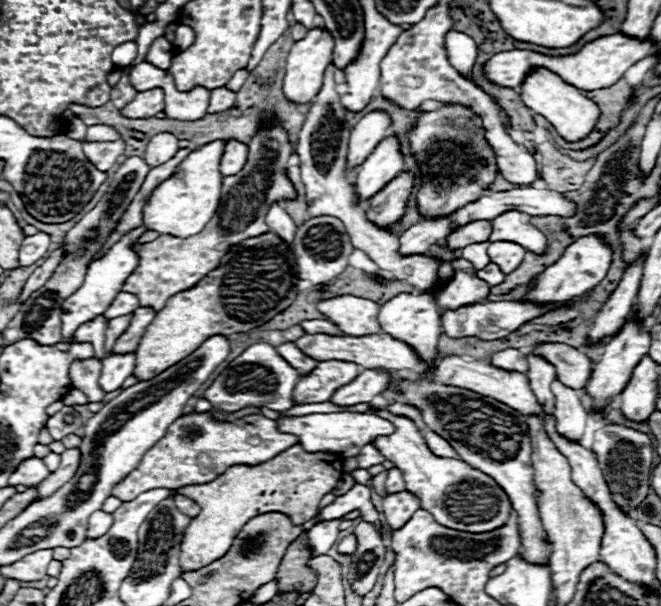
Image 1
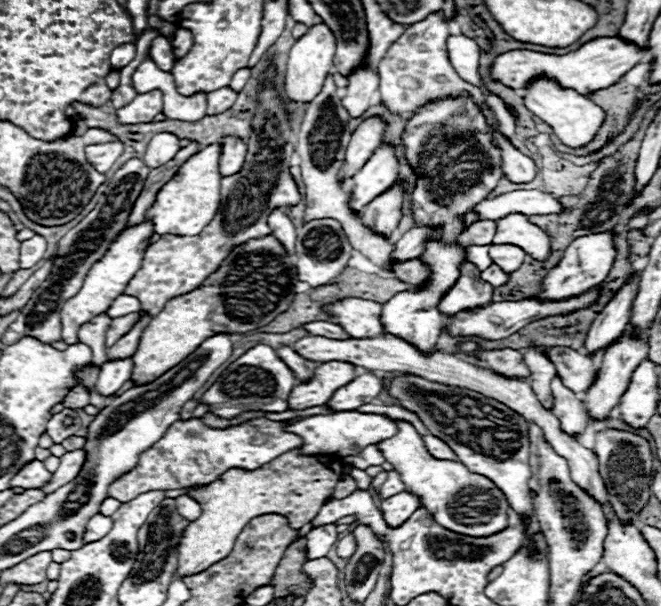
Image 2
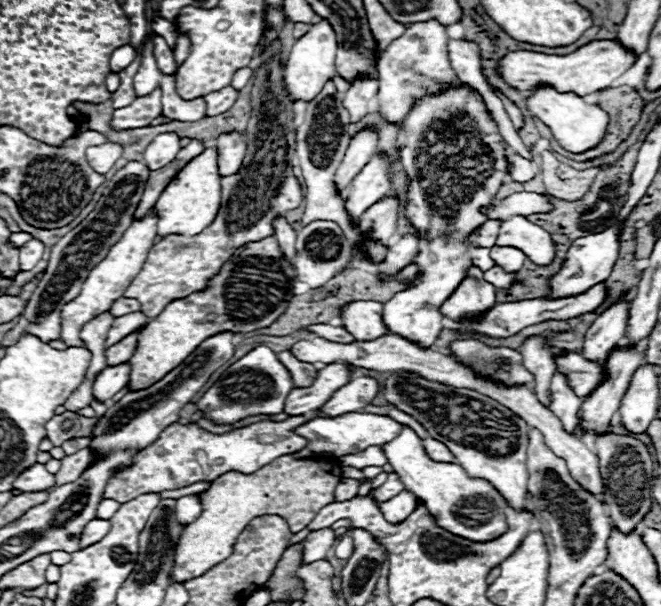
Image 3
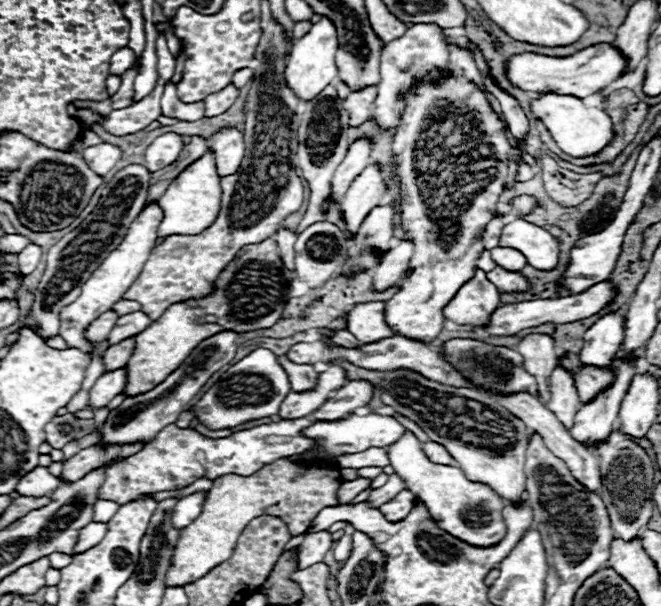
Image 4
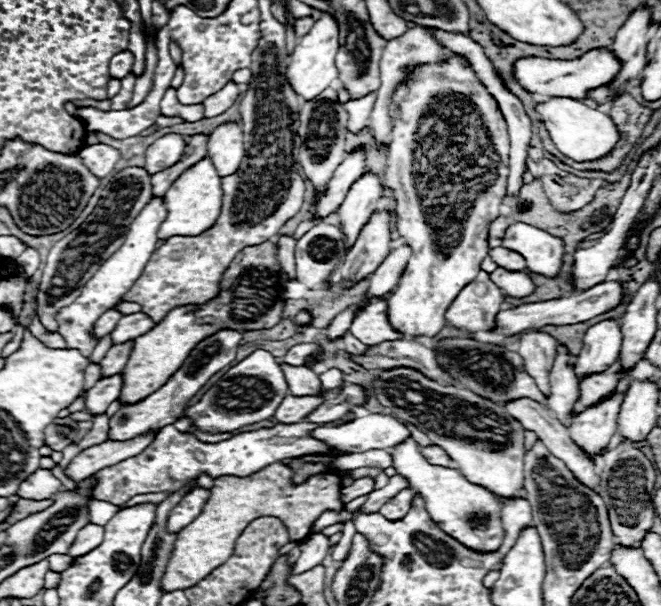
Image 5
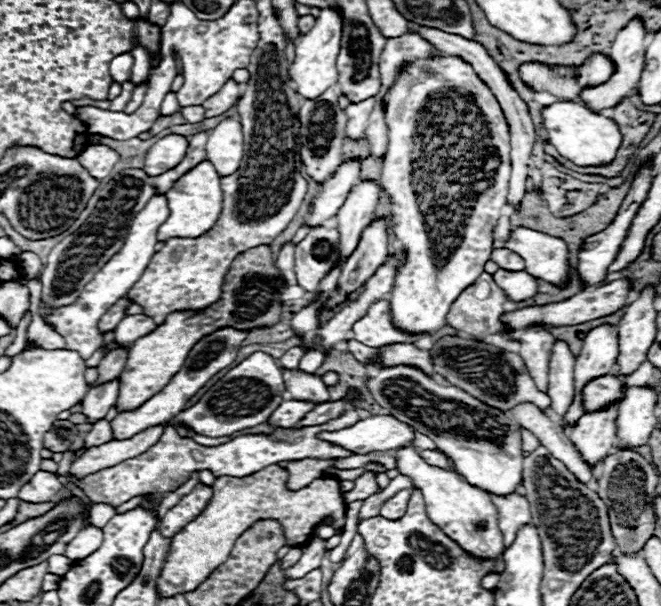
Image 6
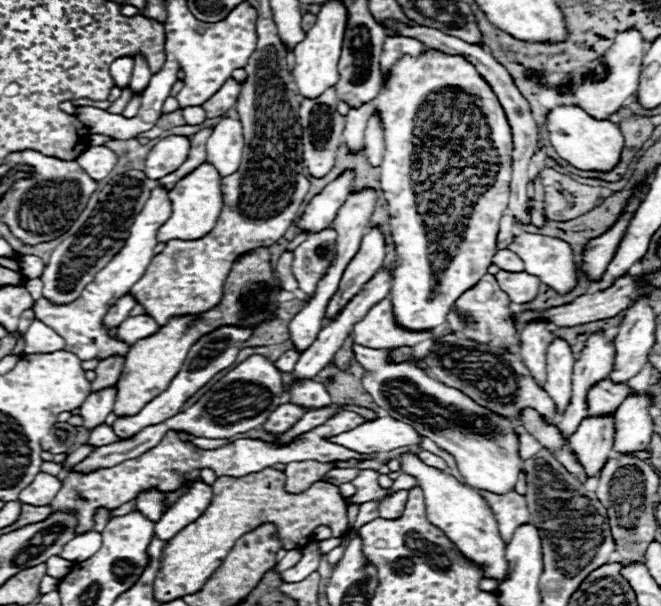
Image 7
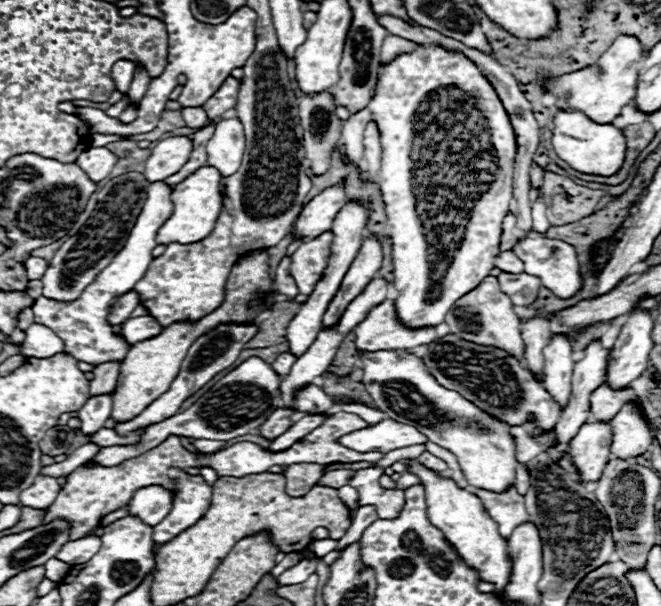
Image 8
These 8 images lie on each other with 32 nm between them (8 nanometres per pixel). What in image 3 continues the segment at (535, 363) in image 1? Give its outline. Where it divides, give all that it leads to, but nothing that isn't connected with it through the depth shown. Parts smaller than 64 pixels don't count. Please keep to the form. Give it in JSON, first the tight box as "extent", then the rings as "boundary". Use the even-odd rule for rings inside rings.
{"extent":[520,338,556,406],"boundary":[[[528,338],[526,344],[520,348],[524,356],[524,366],[534,376],[534,392],[544,406],[550,406],[550,380],[556,372],[556,364],[552,358],[552,348],[546,346],[540,338]]]}

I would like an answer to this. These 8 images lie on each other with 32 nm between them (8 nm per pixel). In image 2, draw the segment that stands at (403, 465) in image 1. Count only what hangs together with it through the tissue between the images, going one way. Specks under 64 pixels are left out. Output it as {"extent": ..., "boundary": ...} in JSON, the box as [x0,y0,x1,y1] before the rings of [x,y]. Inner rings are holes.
{"extent":[378,420,510,536],"boundary":[[[396,420],[396,424],[398,424],[396,436],[392,436],[388,440],[382,440],[382,444],[378,444],[378,448],[384,454],[384,458],[394,466],[394,470],[400,472],[400,476],[402,476],[402,480],[406,484],[406,490],[412,492],[412,494],[416,494],[420,498],[420,504],[424,508],[428,508],[428,512],[432,512],[434,520],[440,526],[450,528],[450,530],[460,532],[460,534],[468,534],[468,536],[488,536],[488,534],[494,534],[494,532],[498,532],[502,528],[506,528],[510,504],[504,498],[504,494],[486,476],[468,472],[468,468],[464,468],[464,464],[460,464],[458,460],[436,460],[426,450],[422,436],[416,432],[416,428],[410,422]],[[480,490],[484,490],[486,494],[480,492]],[[490,496],[496,500],[496,510],[494,510],[494,516],[488,522],[488,526],[482,526],[482,524],[468,526],[468,524],[460,524],[456,520],[456,518],[462,518],[462,516],[474,516],[476,514],[474,508],[478,508],[478,506],[492,504],[492,498]],[[456,498],[458,498],[458,502],[456,502]],[[450,504],[456,506],[456,508],[452,508],[452,512],[454,512],[456,518],[450,514]]]}

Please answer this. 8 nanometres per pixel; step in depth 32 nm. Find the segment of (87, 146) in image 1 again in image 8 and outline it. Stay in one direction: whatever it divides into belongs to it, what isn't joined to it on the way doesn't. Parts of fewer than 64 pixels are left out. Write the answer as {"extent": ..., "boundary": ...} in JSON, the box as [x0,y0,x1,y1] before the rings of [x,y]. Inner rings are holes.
{"extent":[76,148,116,182],"boundary":[[[88,148],[86,152],[82,152],[76,160],[76,164],[80,168],[84,168],[84,172],[88,174],[90,180],[100,182],[104,178],[108,178],[108,174],[112,172],[114,164],[116,164],[116,154],[112,154],[108,148]]]}

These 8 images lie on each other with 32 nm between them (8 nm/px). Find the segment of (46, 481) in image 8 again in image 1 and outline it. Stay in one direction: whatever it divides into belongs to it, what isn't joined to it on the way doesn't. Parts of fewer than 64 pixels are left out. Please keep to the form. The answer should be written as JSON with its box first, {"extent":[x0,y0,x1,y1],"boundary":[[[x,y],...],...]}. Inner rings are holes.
{"extent":[10,456,48,486],"boundary":[[[36,456],[28,458],[28,460],[22,460],[20,466],[16,468],[16,472],[12,472],[10,476],[10,484],[12,486],[18,486],[18,484],[26,484],[26,486],[36,486],[40,484],[46,476],[48,476],[48,468],[44,466],[44,462]]]}

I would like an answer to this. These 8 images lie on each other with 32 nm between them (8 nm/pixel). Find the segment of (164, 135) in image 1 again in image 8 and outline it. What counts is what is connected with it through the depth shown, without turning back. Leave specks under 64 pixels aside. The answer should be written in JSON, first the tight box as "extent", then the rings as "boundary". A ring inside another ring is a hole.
{"extent":[144,136,192,182],"boundary":[[[170,136],[160,140],[146,160],[144,170],[146,180],[156,182],[164,180],[166,176],[172,176],[188,162],[190,152],[192,152],[192,140],[186,136]]]}

